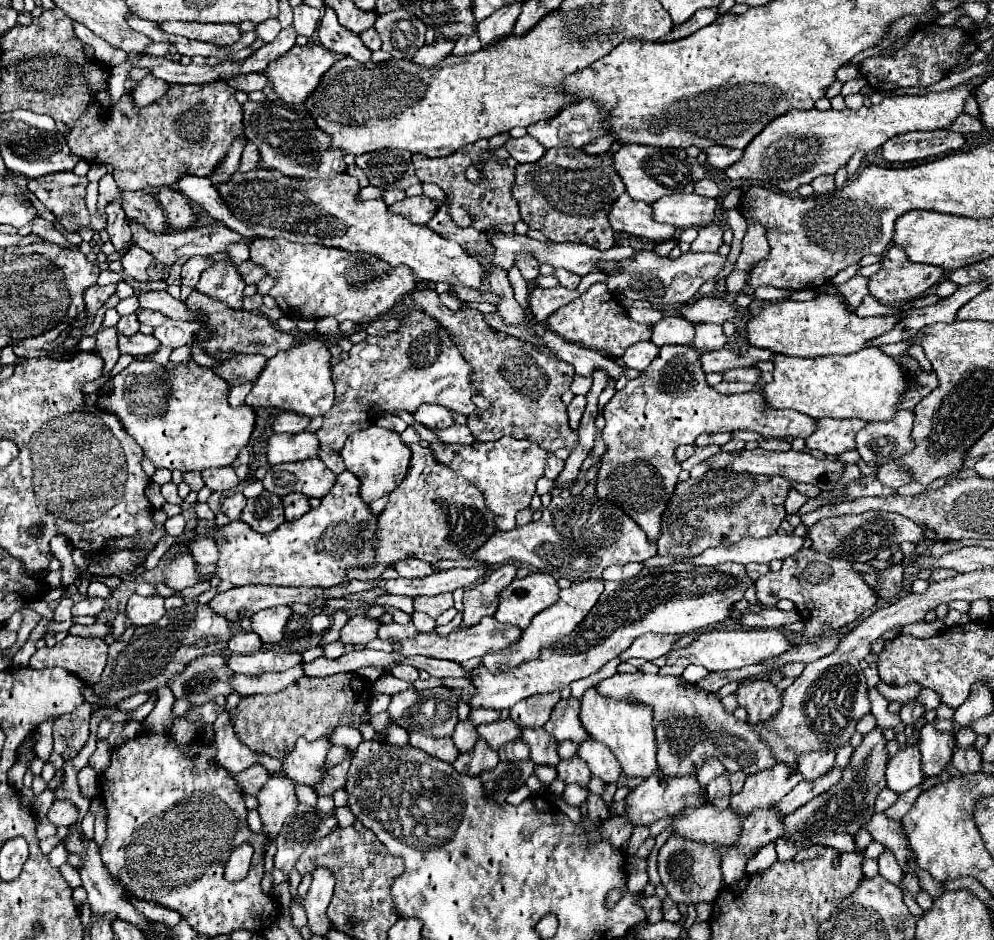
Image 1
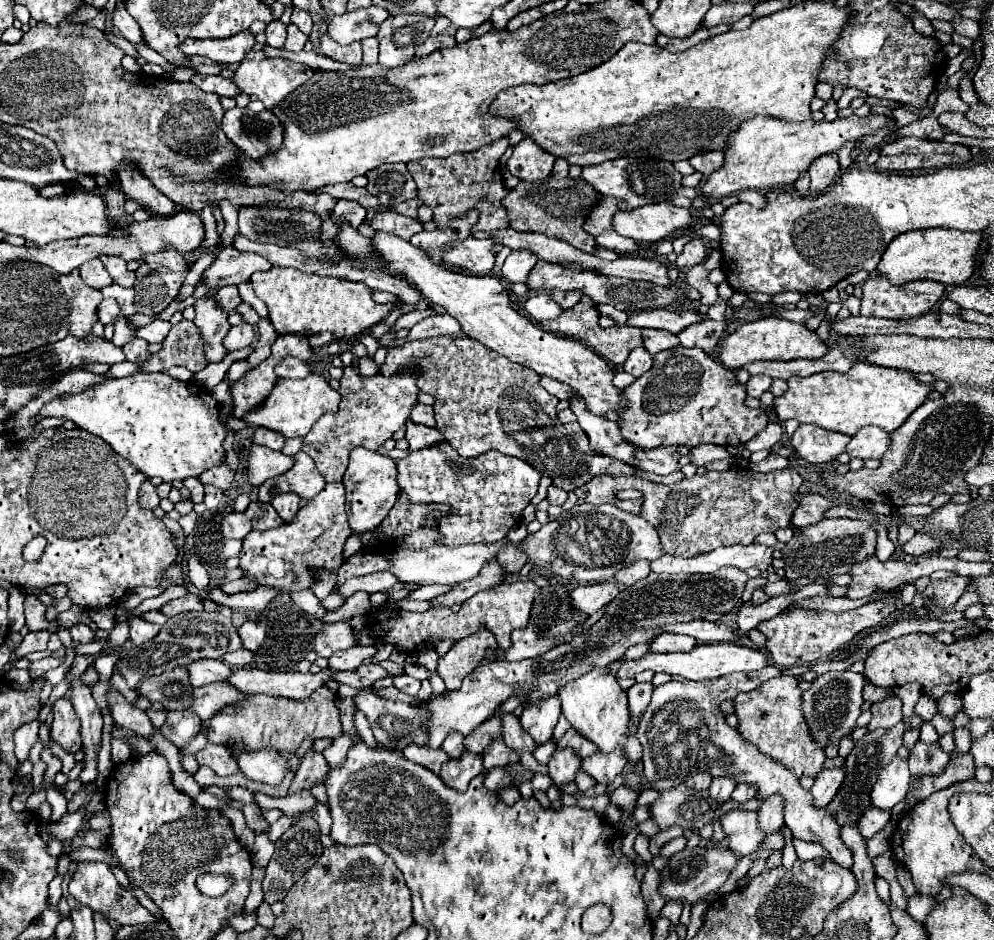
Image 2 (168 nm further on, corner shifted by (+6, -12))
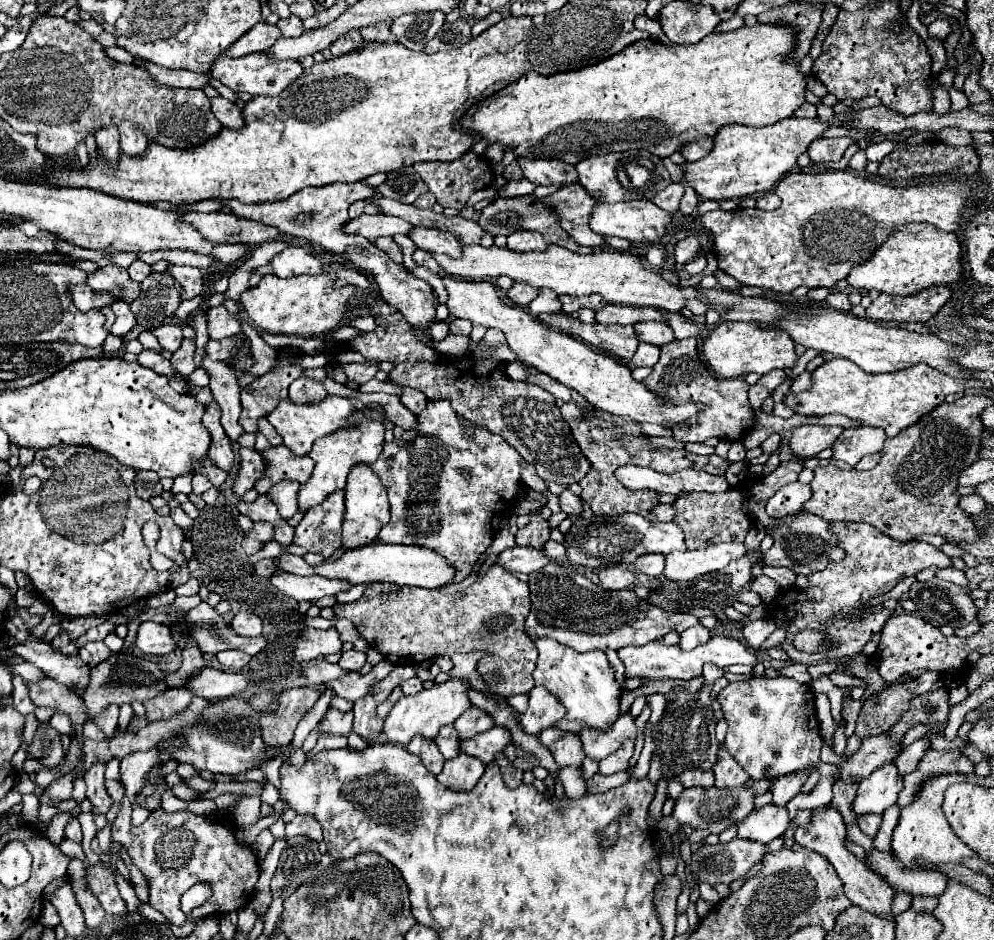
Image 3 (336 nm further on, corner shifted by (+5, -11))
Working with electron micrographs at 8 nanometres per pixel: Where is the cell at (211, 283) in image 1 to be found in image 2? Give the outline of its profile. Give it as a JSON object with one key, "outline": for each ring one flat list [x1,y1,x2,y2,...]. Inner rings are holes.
{"outline":[[200,298,196,300,194,304,196,308,196,328,204,340,204,356,206,356,206,362,212,364,212,362,222,362,224,356,226,356,226,350,222,346,222,338,226,336,226,332,230,330,230,324,228,324,228,314,220,308,216,308,214,304,214,298,206,300,206,298]]}

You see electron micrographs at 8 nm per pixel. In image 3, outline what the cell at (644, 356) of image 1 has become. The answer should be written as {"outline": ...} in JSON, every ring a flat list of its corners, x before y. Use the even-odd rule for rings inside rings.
{"outline":[[639,343,639,349,635,351,631,365,633,367,653,367,659,361,659,347,649,343]]}

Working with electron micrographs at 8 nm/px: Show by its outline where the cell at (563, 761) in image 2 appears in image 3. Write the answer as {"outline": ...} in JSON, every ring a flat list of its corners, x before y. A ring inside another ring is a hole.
{"outline":[[565,733,549,747,549,751,559,767,581,767,581,761,585,759,585,751,575,733]]}

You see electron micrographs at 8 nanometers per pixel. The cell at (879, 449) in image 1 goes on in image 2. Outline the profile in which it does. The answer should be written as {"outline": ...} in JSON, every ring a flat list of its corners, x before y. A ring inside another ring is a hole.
{"outline":[[866,426,858,430,856,436,852,436,846,452,850,458,882,458,888,450,890,434,880,430,878,426]]}

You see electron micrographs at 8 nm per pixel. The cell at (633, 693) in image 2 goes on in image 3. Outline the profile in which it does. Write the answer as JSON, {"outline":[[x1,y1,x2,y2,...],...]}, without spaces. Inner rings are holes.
{"outline":[[625,739,615,753,611,753,609,757,599,761,599,773,601,775,613,775,613,773,625,771,629,767,633,747,635,747,635,739]]}

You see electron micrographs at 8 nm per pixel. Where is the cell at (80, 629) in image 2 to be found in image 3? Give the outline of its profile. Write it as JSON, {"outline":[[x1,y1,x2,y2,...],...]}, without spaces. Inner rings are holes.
{"outline":[[89,641,89,645,83,645,81,649,79,649,79,657,89,665,89,667,95,667,95,665,99,665,101,661,105,661,107,657,111,655,111,651,109,651,109,647,103,643,103,641]]}

